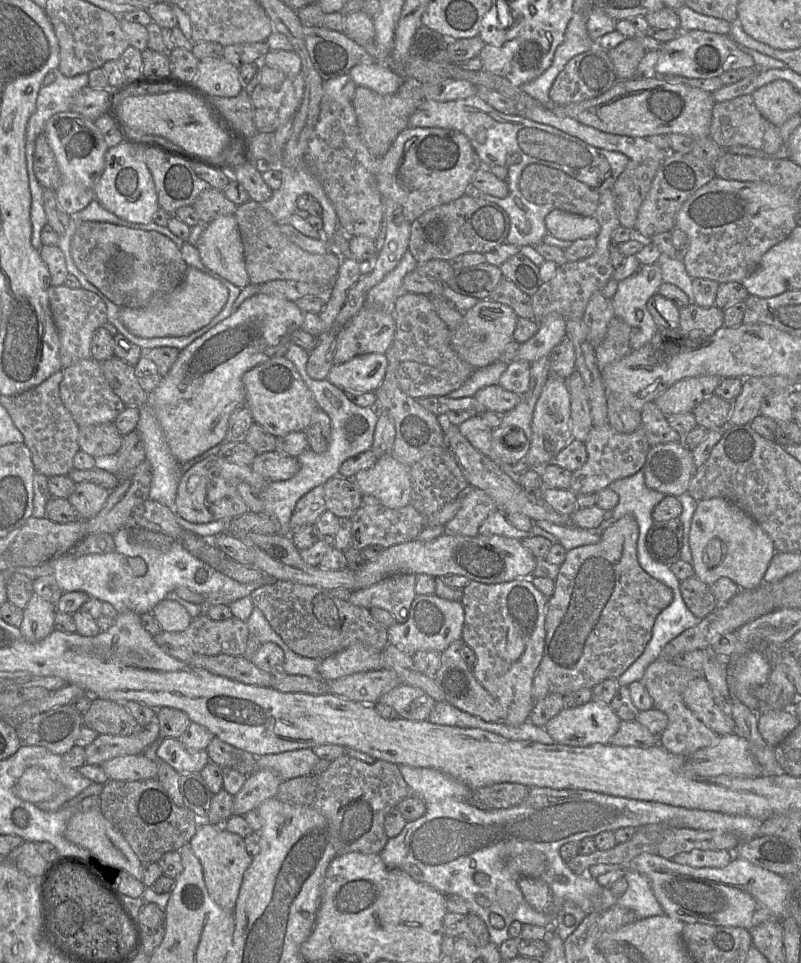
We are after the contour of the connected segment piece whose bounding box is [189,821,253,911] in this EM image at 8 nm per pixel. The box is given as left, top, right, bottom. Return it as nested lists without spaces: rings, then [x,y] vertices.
[[[201,821],[189,845],[202,865],[204,881],[209,895],[224,910],[233,911],[244,873],[253,860],[253,857],[246,850],[244,838],[227,831],[223,825]]]

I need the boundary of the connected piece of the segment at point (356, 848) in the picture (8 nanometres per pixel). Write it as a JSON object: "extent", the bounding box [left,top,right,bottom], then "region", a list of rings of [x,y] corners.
{"extent":[275,755,413,855],"region":[[[343,755],[321,772],[281,782],[275,798],[288,804],[305,805],[319,811],[328,821],[336,855],[351,852],[380,854],[387,844],[385,817],[403,799],[413,796],[398,765],[376,760],[367,764]]]}

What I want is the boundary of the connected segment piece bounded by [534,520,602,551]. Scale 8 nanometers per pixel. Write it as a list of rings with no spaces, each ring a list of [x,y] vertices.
[[[546,520],[534,522],[536,522],[537,526],[555,536],[558,539],[558,543],[566,551],[584,545],[596,544],[600,541],[600,535],[602,533],[580,528],[574,524],[561,526]]]

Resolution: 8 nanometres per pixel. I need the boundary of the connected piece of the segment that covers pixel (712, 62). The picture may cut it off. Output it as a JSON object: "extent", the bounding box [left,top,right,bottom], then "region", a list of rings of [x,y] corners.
{"extent":[655,30,754,79],"region":[[[692,30],[681,32],[676,38],[665,43],[655,66],[657,76],[666,74],[686,78],[707,79],[719,77],[729,70],[754,68],[753,57],[740,47],[730,35],[720,35],[707,31]]]}

